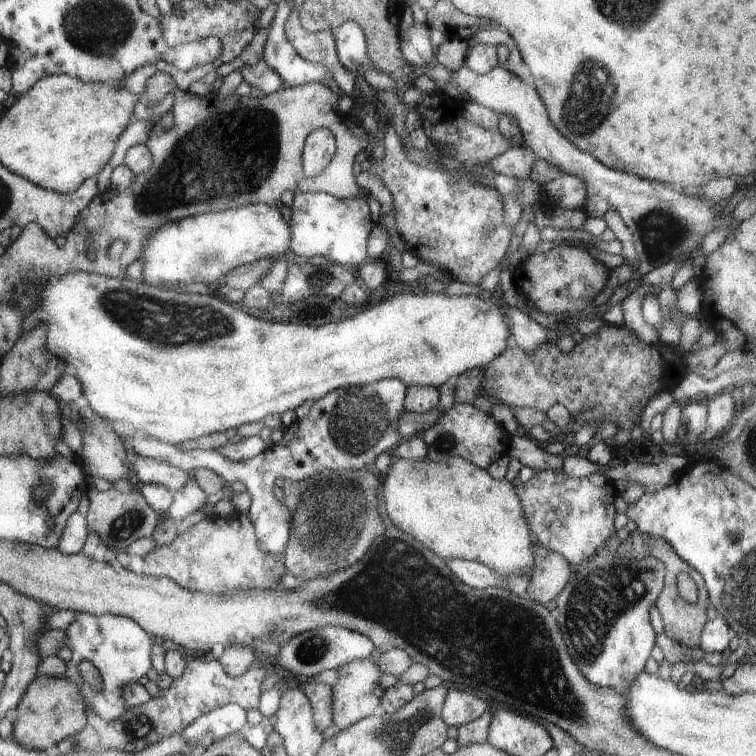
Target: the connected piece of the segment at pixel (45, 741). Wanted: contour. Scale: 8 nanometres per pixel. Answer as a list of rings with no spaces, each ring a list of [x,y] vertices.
[[[39,675],[29,686],[25,697],[17,707],[18,719],[15,721],[13,741],[29,750],[52,750],[65,738],[74,737],[87,723],[87,704],[79,686],[66,676],[50,678]]]

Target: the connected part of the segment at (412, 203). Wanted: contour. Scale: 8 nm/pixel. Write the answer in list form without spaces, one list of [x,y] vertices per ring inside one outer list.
[[[387,126],[383,138],[384,157],[379,164],[369,166],[369,173],[381,179],[381,184],[391,195],[395,212],[395,228],[405,243],[405,250],[423,262],[433,262],[437,268],[463,284],[477,285],[481,279],[503,259],[511,240],[512,228],[501,224],[501,195],[494,188],[466,180],[462,174],[453,180],[451,170],[425,168],[423,163],[413,164],[401,156],[399,138],[391,126]]]

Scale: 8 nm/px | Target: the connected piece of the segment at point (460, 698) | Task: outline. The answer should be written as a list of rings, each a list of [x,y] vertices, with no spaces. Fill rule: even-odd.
[[[449,689],[443,700],[439,716],[448,728],[454,730],[479,718],[485,710],[487,710],[487,704],[481,698]]]

